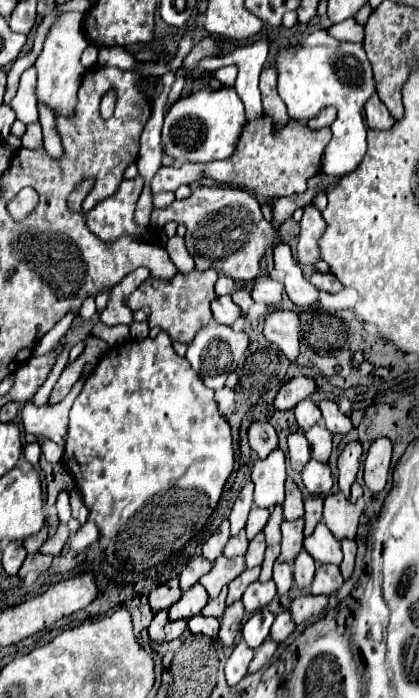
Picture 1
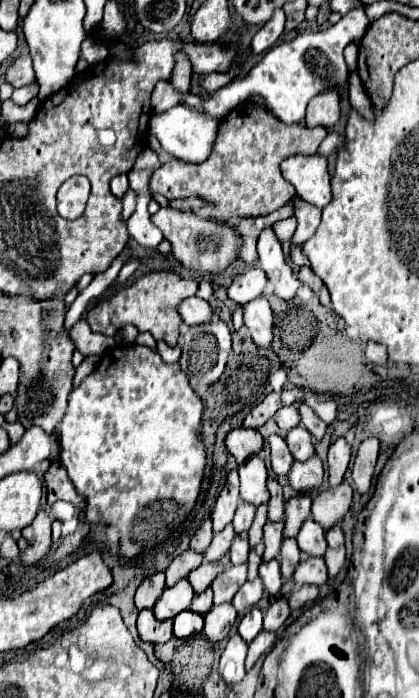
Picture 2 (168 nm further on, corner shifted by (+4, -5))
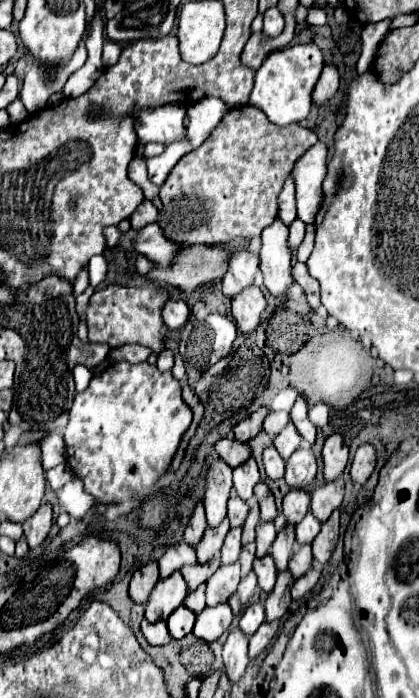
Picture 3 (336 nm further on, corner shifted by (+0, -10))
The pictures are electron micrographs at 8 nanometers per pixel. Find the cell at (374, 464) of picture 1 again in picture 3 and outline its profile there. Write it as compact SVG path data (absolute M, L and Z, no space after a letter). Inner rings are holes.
M360 445L356 449L356 455L352 459L352 465L350 465L350 477L354 483L360 483L364 485L366 479L370 477L370 473L374 471L374 465L376 465L376 451L372 445Z

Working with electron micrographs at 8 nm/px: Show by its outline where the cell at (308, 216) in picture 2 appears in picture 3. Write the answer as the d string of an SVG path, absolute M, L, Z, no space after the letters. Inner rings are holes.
M288 177L278 201L278 217L287 226L296 219L296 203L294 203L294 179Z

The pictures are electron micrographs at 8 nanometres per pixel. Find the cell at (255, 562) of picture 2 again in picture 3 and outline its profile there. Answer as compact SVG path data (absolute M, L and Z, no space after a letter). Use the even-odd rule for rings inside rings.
M248 543L248 545L242 545L242 551L240 551L240 565L242 565L242 577L246 577L250 571L252 571L252 563L254 563L254 543Z

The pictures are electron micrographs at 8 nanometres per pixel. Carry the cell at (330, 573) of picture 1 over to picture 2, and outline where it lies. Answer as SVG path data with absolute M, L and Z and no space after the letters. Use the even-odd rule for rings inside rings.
M304 558L294 572L294 582L298 586L304 586L304 584L324 586L328 582L324 560L322 558Z

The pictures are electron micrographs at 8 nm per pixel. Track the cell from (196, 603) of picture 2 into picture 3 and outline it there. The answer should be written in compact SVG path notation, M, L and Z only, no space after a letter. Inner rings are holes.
M200 585L196 591L190 591L188 595L186 595L186 599L184 599L184 605L188 607L188 609L192 609L194 613L200 613L202 609L204 609L204 585Z

